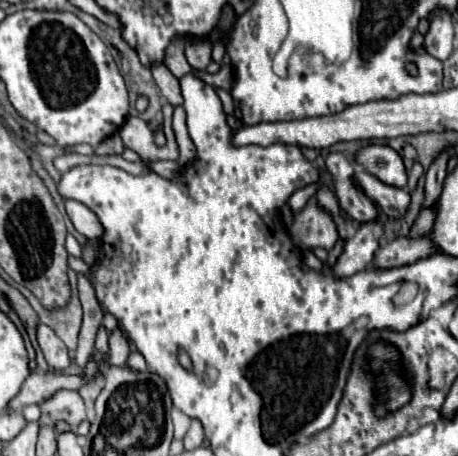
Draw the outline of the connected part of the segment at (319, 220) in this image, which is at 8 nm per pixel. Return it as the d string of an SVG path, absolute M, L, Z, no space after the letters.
M309 198L303 210L295 214L289 230L291 240L299 248L325 248L331 250L339 240L337 224L333 216L317 204L317 198Z

